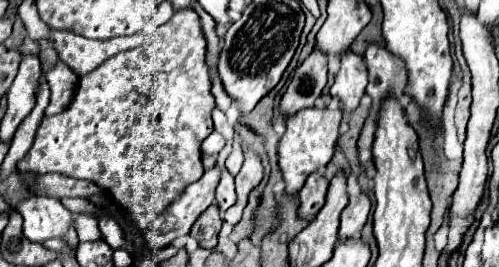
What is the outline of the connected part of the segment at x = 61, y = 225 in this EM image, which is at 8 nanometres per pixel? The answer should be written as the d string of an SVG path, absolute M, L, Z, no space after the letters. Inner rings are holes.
M30 196L28 200L20 202L16 208L24 218L24 236L30 242L44 242L48 238L64 238L64 232L68 232L68 224L72 224L72 212L56 198L44 198Z

